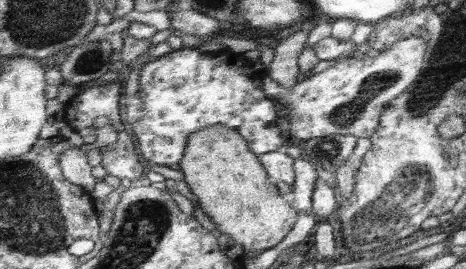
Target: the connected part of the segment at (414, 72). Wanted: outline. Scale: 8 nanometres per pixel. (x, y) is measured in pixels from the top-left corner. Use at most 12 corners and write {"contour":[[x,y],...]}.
{"contour":[[413,34],[375,57],[352,57],[292,88],[292,142],[370,139],[385,108],[424,72]]}

